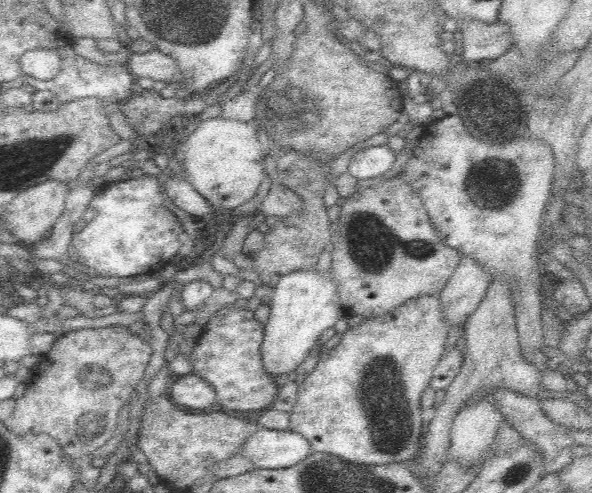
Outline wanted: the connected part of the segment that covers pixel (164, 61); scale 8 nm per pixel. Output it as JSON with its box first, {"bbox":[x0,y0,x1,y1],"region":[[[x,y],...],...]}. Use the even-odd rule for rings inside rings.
{"bbox":[128,50,179,84],"region":[[[156,50],[149,53],[133,53],[128,63],[133,77],[151,78],[153,82],[167,84],[177,82],[179,77],[177,62],[169,55]]]}

